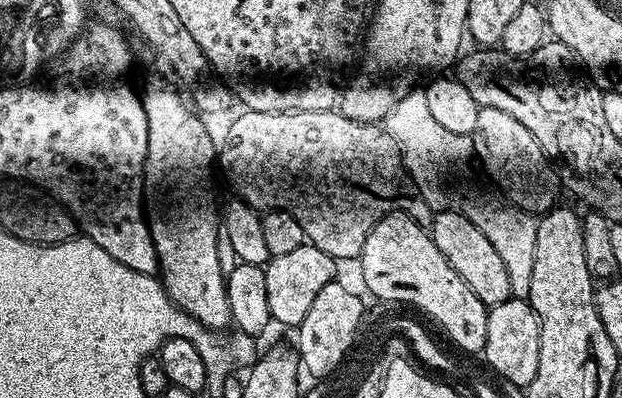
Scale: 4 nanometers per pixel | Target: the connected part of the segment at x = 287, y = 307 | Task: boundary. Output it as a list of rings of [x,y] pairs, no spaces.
[[[307,242],[285,256],[270,260],[265,267],[267,281],[268,308],[271,319],[278,325],[296,328],[303,322],[318,292],[337,277],[337,259],[334,259],[320,248]]]

